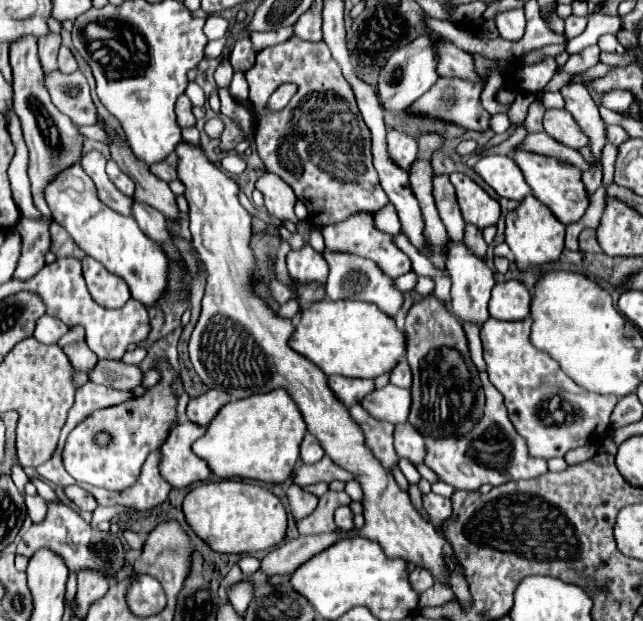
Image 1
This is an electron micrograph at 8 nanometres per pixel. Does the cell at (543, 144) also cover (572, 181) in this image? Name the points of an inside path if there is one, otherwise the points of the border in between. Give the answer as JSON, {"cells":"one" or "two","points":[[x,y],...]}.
{"cells":"two","points":[[515,150],[555,157],[557,160],[575,165],[583,172]]}

